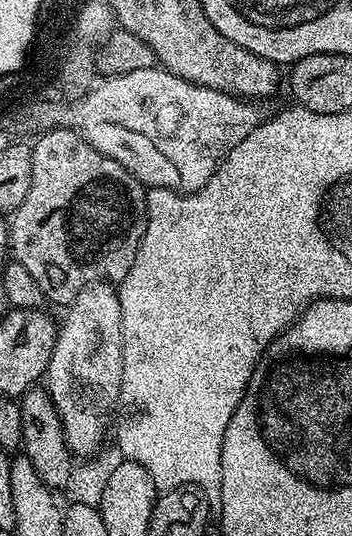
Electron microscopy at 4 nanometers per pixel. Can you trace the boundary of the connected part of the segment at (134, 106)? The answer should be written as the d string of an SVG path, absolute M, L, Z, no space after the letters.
M159 65L146 69L134 69L134 73L109 75L101 78L92 90L81 94L67 110L41 109L35 114L36 123L45 129L71 127L73 131L98 149L106 157L118 161L145 188L165 187L171 191L197 191L214 177L224 158L242 142L259 123L265 122L266 114L259 102L227 95L218 89L194 85Z

